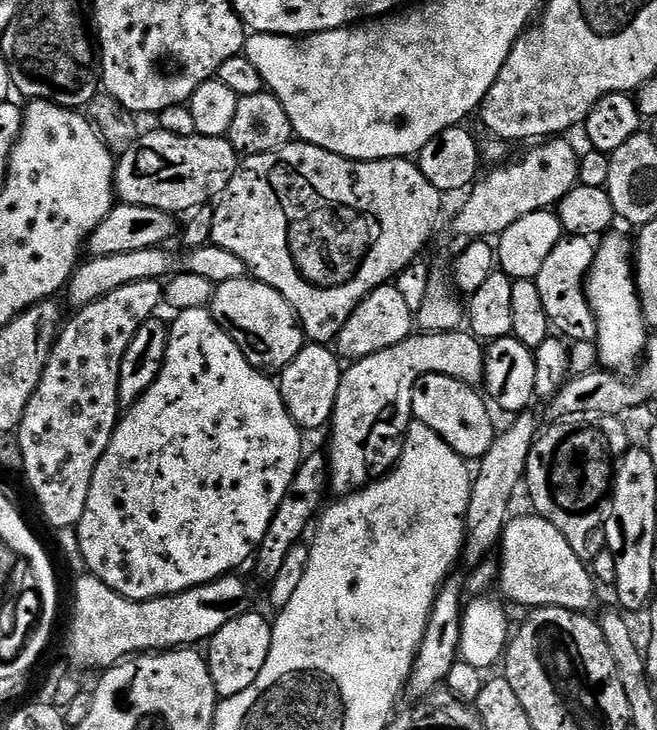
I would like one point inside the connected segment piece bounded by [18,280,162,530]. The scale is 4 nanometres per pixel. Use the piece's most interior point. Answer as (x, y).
(72, 415)

